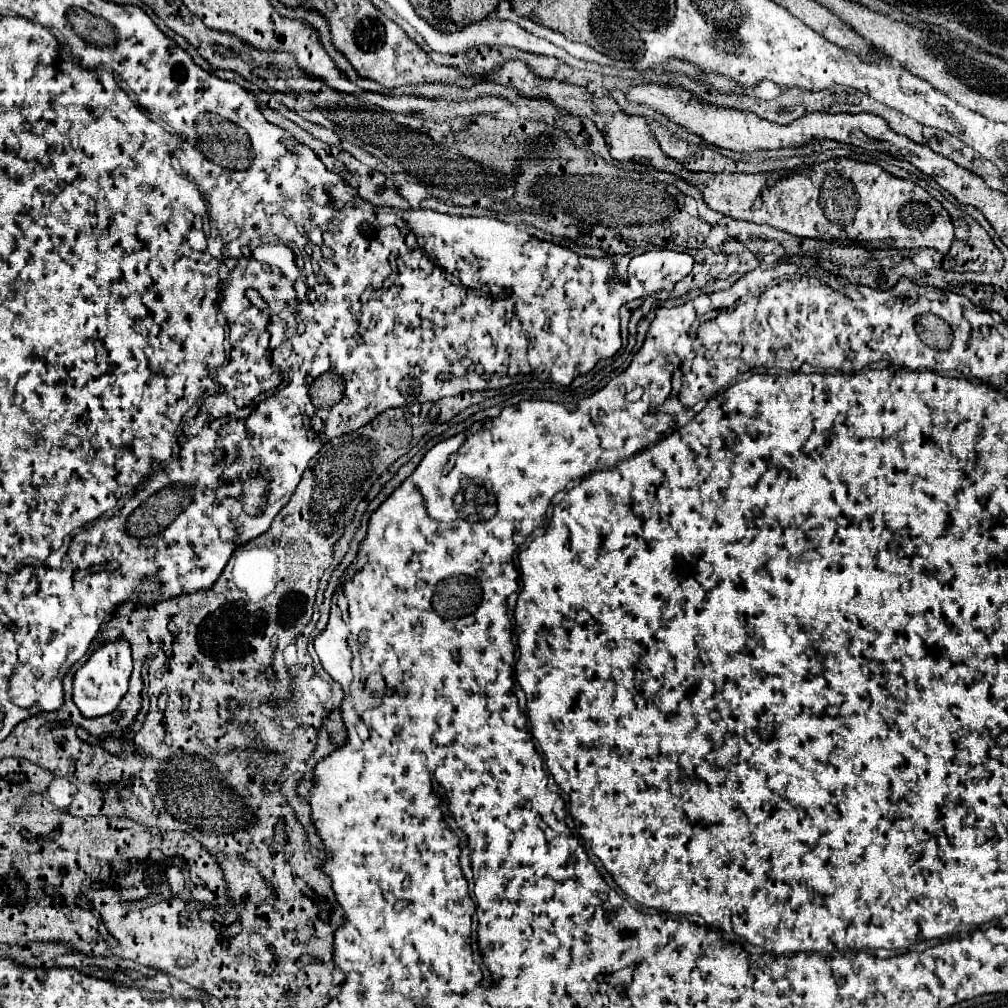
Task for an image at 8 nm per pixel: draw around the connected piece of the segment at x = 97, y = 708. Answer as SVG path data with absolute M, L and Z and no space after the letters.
M118 639L114 643L100 645L84 663L84 667L78 669L74 675L74 703L80 709L80 713L84 717L102 717L112 713L118 707L124 693L128 691L130 673L132 673L132 657L128 643Z

